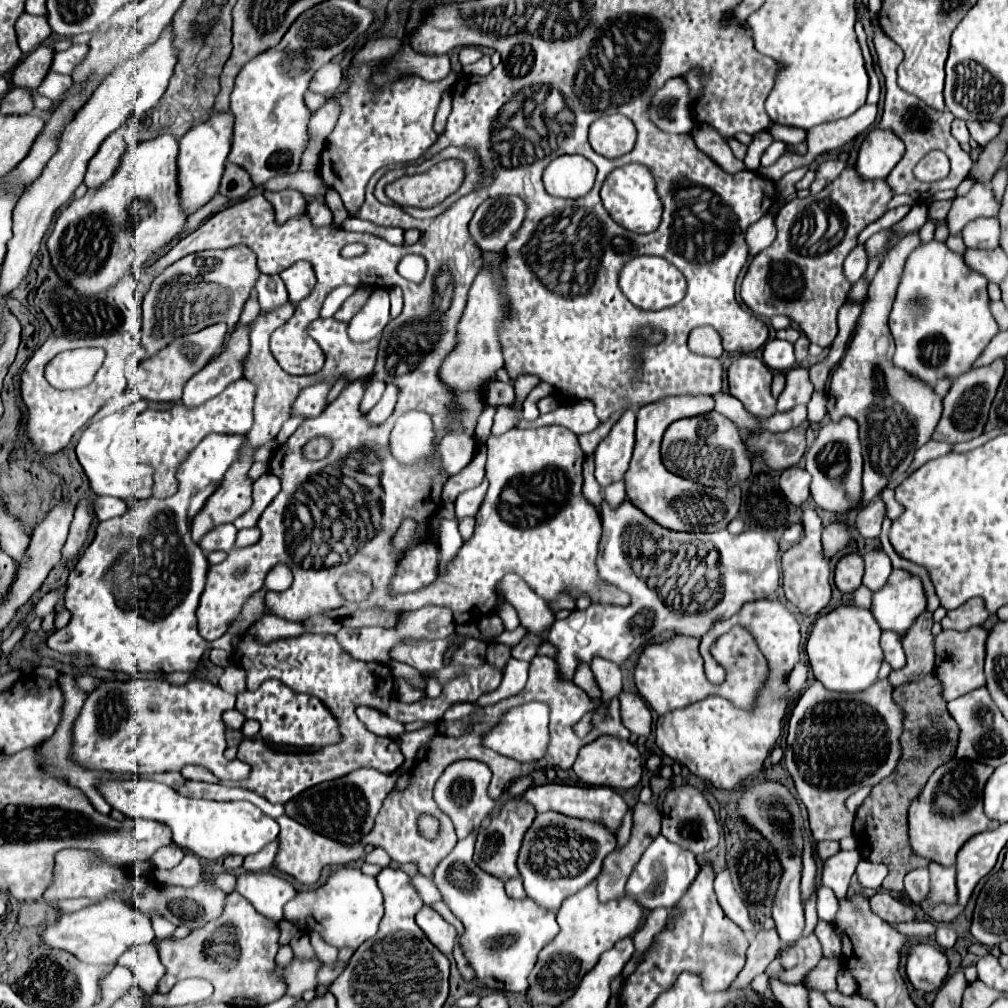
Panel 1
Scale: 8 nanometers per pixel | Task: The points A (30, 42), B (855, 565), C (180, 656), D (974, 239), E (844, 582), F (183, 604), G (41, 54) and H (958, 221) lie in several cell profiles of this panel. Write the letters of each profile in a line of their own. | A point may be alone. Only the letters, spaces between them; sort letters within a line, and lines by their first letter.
A
B E
C F
D
G
H

